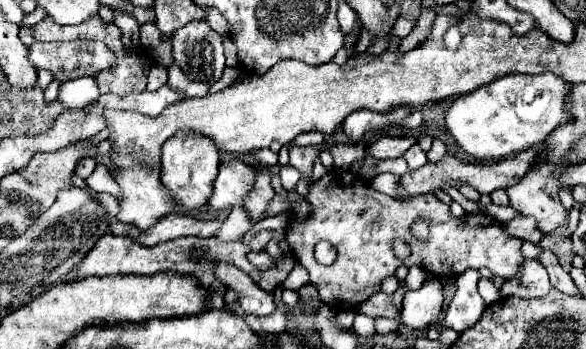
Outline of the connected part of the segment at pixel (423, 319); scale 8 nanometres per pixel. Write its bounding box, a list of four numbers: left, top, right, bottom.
[401,278,443,330]

